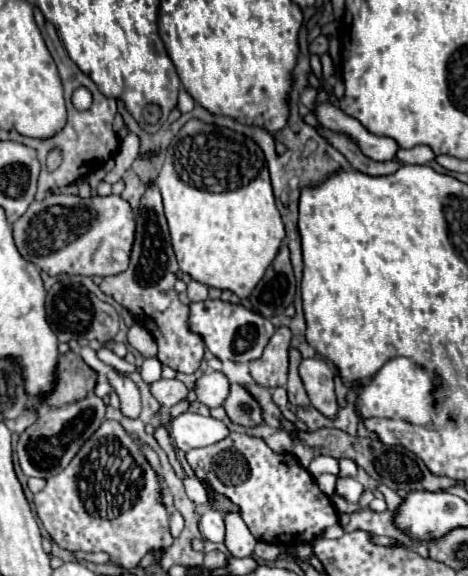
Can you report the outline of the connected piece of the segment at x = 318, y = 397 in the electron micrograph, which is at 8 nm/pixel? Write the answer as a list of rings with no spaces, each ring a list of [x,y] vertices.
[[[307,358],[299,366],[299,374],[303,378],[311,404],[325,416],[333,418],[337,414],[337,398],[335,398],[331,366],[325,360]]]

